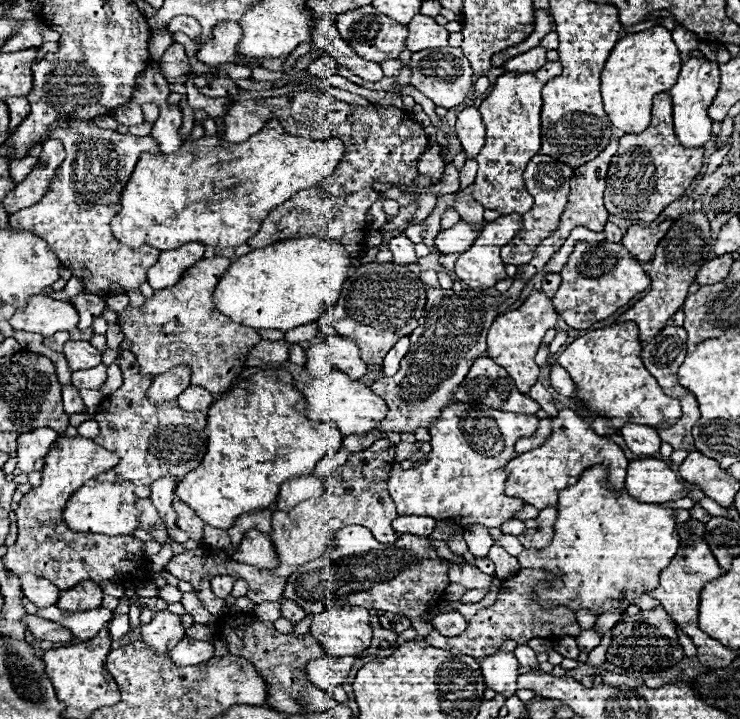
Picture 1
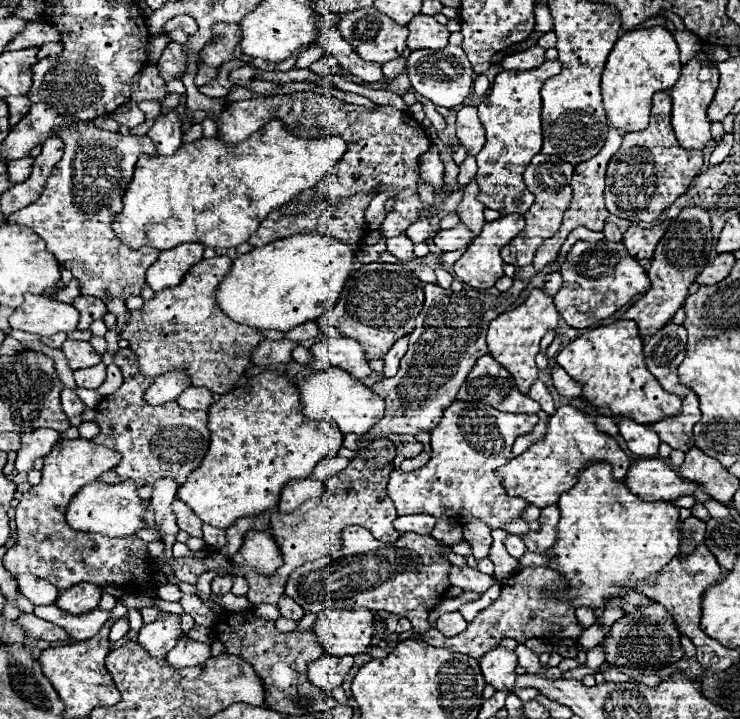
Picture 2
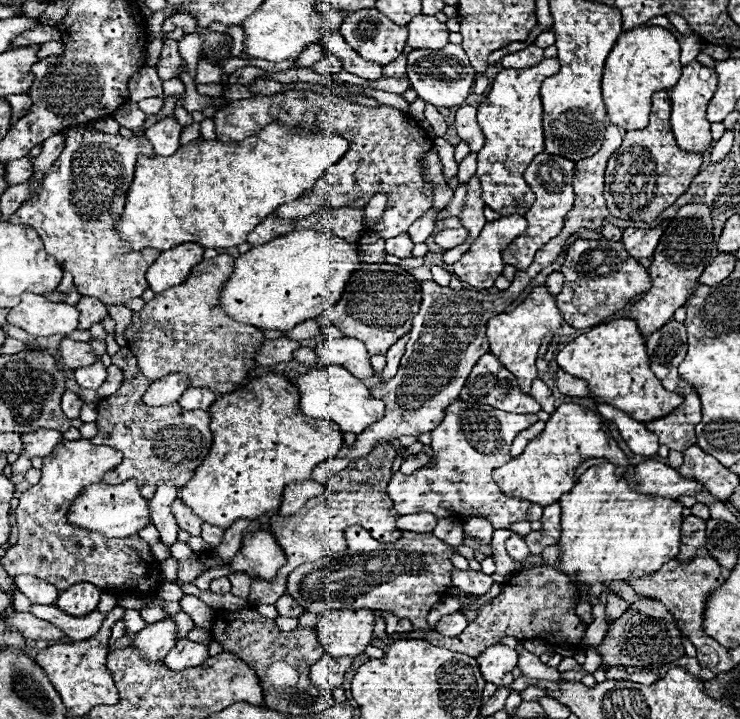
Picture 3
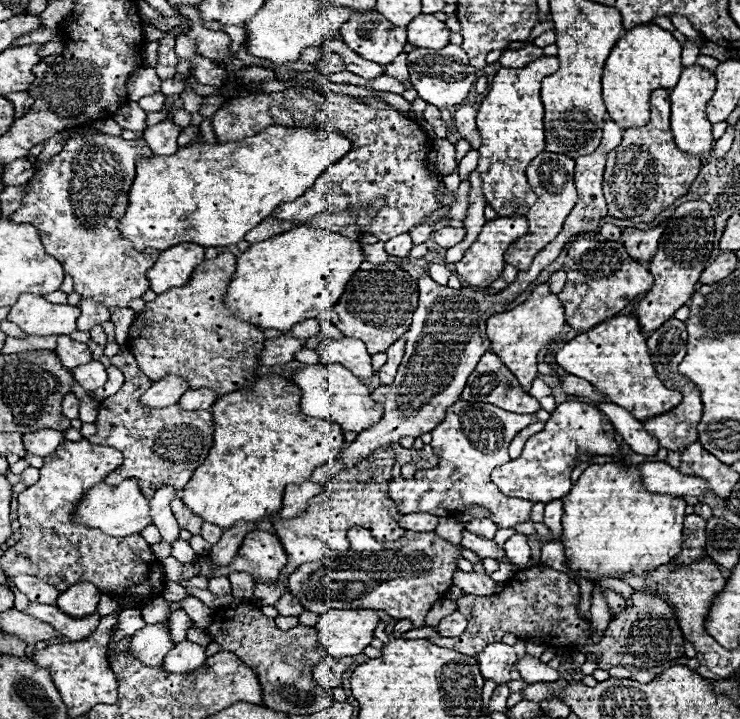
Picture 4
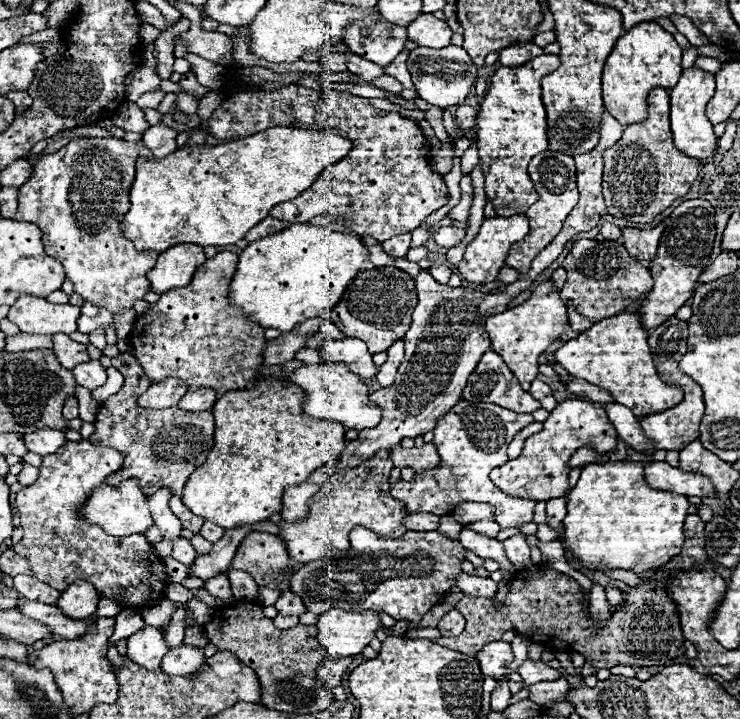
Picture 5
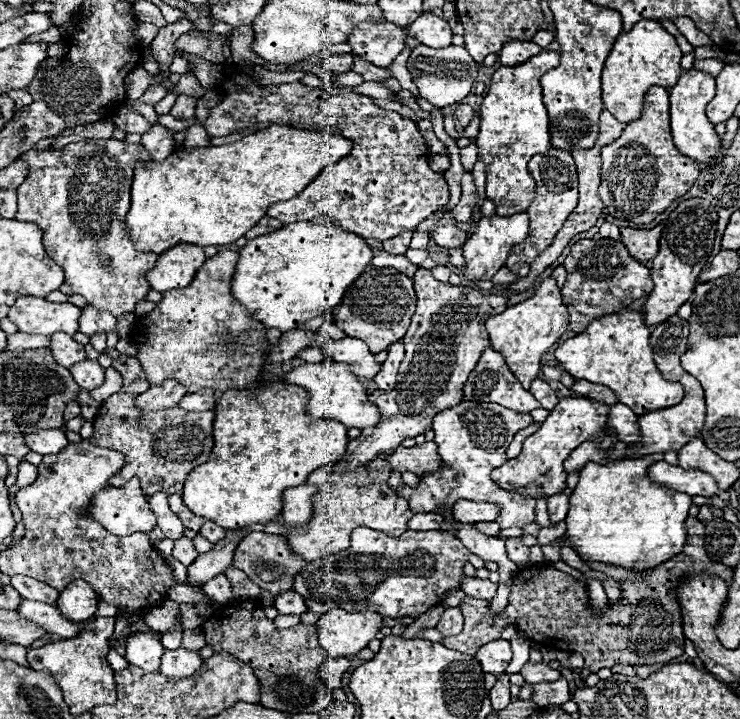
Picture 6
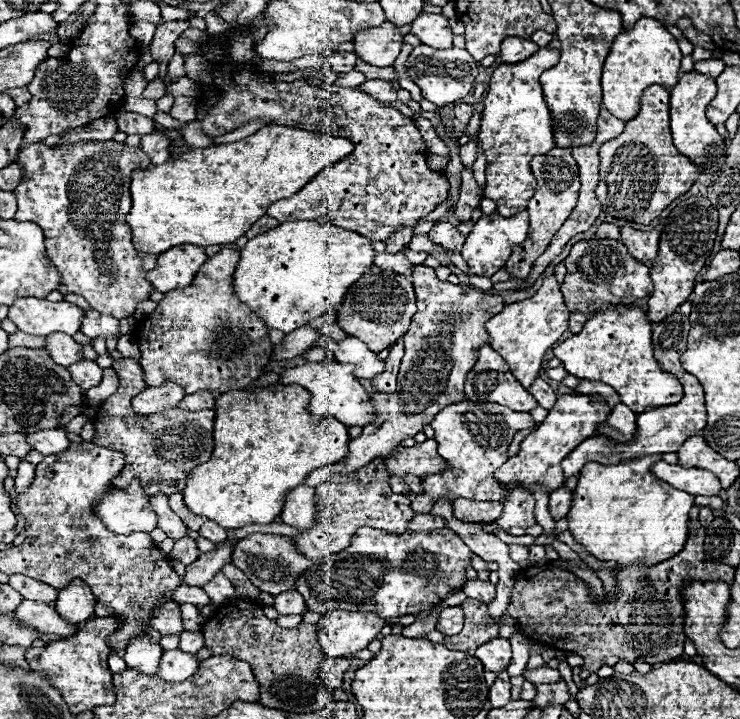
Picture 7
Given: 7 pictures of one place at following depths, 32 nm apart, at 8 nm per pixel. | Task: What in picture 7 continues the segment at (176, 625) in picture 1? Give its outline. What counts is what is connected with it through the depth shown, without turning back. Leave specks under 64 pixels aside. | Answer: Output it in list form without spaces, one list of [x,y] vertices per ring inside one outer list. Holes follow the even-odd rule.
[[[146,636],[130,642],[124,654],[124,662],[128,668],[140,670],[142,674],[154,674],[158,670],[160,656],[162,648],[158,644],[152,644],[152,640]]]

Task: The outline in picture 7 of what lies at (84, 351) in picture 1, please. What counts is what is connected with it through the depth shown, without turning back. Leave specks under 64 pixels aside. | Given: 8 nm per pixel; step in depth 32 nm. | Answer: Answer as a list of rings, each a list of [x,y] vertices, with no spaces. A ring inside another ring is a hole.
[[[50,334],[50,338],[46,338],[44,350],[50,354],[50,358],[56,364],[66,368],[82,360],[82,346],[74,342],[72,336],[66,336],[66,334]]]

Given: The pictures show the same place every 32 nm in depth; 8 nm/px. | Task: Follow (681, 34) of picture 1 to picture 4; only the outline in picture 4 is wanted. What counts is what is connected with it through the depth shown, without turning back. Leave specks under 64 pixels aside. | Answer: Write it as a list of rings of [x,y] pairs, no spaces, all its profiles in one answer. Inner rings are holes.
[[[688,40],[682,48],[682,66],[692,66],[696,62],[698,54],[700,54],[700,48],[692,40]]]

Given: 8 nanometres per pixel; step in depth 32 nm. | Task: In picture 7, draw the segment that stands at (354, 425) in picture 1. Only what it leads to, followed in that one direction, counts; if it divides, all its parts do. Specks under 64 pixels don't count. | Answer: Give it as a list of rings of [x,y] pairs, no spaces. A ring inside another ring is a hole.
[[[308,362],[304,366],[290,368],[280,378],[282,384],[298,384],[304,386],[312,394],[312,414],[314,416],[334,416],[346,426],[366,426],[374,422],[374,408],[370,406],[370,396],[364,390],[364,386],[356,380],[352,374],[350,364],[338,364],[338,362]]]

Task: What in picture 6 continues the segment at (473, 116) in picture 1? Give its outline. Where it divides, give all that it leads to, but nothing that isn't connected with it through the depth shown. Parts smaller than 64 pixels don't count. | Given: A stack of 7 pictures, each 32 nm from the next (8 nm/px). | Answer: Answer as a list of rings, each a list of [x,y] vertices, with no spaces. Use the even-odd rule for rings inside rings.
[[[458,104],[456,106],[456,118],[458,118],[458,122],[466,128],[468,124],[470,124],[470,120],[472,120],[472,116],[474,116],[474,110],[472,110],[472,106],[468,106],[468,104]]]

